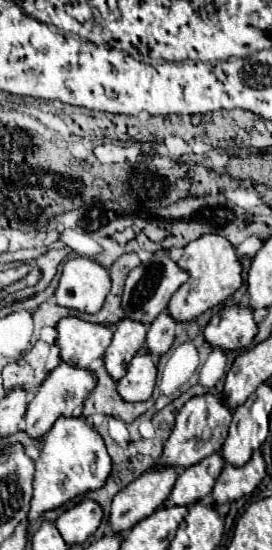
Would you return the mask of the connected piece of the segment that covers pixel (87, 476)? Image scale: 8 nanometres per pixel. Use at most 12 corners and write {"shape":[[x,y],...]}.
{"shape":[[60,417],[36,459],[28,519],[104,485],[110,455]]}

